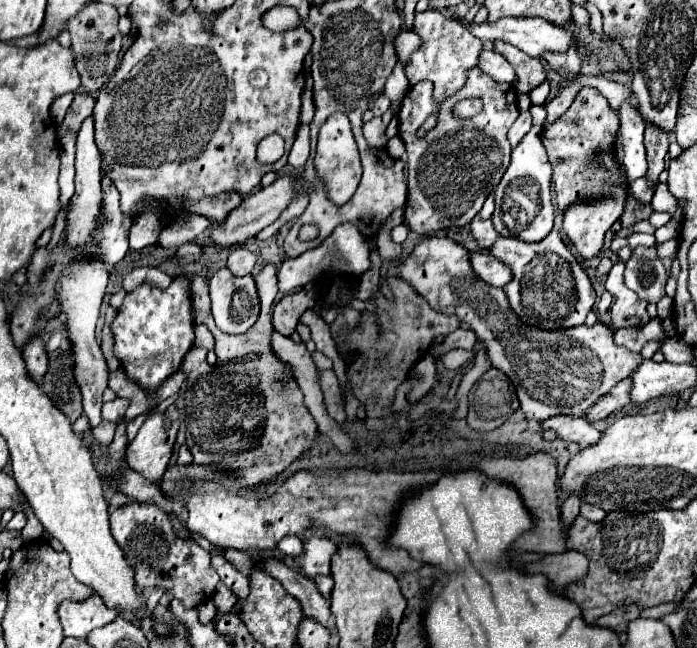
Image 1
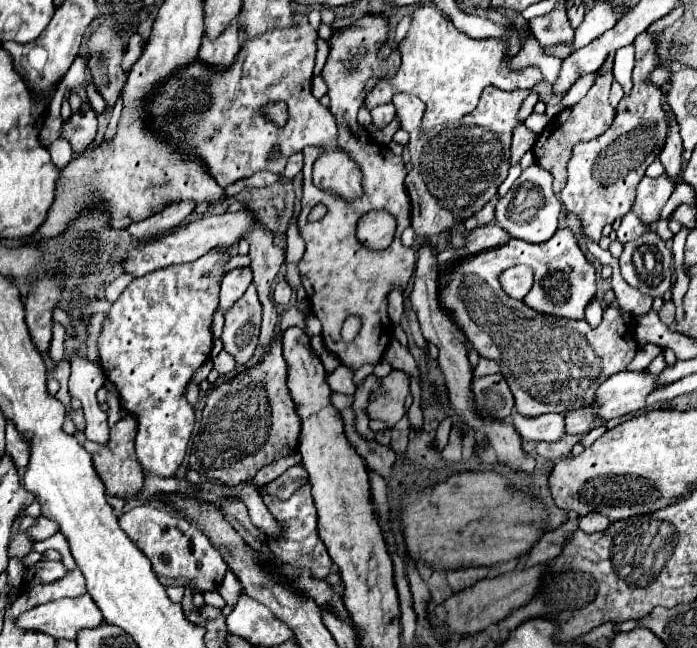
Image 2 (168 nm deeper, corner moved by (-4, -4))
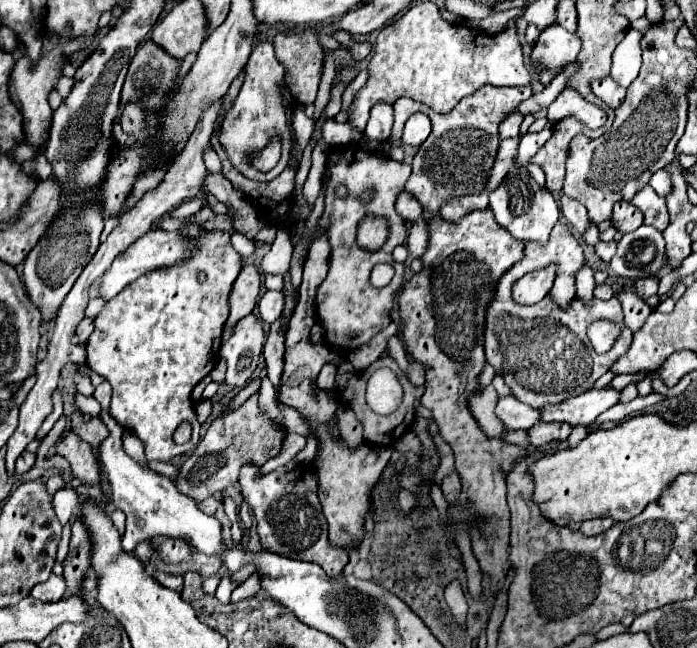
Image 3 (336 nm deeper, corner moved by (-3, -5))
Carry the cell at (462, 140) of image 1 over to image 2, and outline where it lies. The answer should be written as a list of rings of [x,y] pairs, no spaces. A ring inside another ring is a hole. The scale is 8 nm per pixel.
[[[488,85],[472,113],[448,127],[432,129],[428,135],[420,135],[424,103],[408,93],[400,93],[392,99],[400,127],[410,133],[408,149],[414,169],[406,177],[406,189],[412,203],[412,229],[416,235],[424,239],[436,237],[468,217],[474,217],[494,199],[510,169],[510,141],[514,129],[520,125],[518,111],[526,97],[528,91],[502,91]]]

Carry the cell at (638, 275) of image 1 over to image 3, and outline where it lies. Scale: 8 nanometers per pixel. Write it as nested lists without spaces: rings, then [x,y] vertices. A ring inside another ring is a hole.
[[[641,226],[635,232],[623,234],[623,238],[617,242],[617,252],[611,258],[609,266],[621,278],[647,278],[647,276],[657,276],[663,264],[665,264],[663,234],[653,226]]]

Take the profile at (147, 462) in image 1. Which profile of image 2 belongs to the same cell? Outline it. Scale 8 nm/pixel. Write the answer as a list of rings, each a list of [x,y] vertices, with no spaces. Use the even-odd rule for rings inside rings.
[[[212,249],[192,263],[136,277],[106,315],[98,339],[102,369],[116,385],[122,407],[138,419],[136,457],[144,473],[174,477],[186,455],[194,411],[184,393],[192,373],[212,349],[210,323],[218,307],[224,261],[228,255]]]

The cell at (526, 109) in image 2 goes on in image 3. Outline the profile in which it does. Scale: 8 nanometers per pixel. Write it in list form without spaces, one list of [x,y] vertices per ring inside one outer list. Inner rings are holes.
[[[511,114],[507,116],[501,124],[499,124],[499,138],[505,140],[505,138],[517,138],[519,136],[519,126],[523,122],[523,116],[521,114]]]

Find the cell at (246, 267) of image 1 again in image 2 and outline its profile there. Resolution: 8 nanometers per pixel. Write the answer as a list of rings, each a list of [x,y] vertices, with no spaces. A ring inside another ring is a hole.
[[[238,267],[238,269],[232,269],[230,273],[226,273],[222,283],[220,283],[220,307],[222,307],[222,311],[232,307],[244,295],[244,291],[248,289],[250,283],[252,283],[250,267]]]

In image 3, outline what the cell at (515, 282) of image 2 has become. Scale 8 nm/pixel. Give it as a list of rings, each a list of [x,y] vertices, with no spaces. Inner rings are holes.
[[[555,266],[529,272],[513,286],[513,298],[519,304],[537,304],[549,294],[553,282],[555,282]]]

